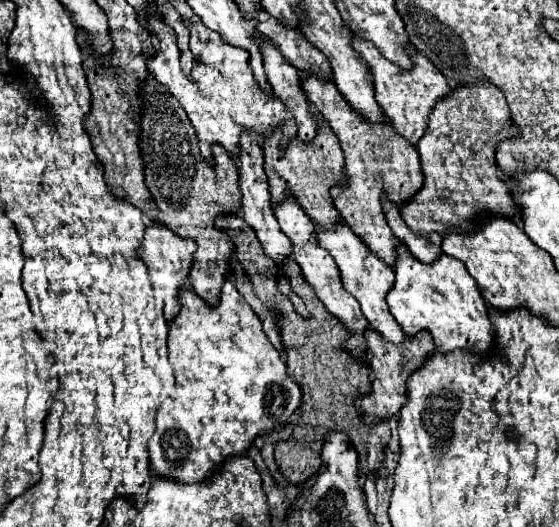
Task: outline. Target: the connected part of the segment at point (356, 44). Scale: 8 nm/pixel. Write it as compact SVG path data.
M352 36L352 48L362 56L364 62L368 62L370 66L370 74L374 78L374 90L376 90L376 102L380 104L380 108L384 110L384 114L388 116L388 120L392 122L392 126L396 128L398 134L402 134L406 140L410 140L414 146L418 144L418 140L422 138L426 124L428 124L428 114L434 108L434 104L450 92L450 86L446 82L446 78L442 76L442 72L430 64L430 60L420 54L416 48L412 48L412 44L404 46L404 52L412 58L412 68L404 70L396 64L392 64L390 60L386 60L378 48L372 42L366 42L364 38Z

